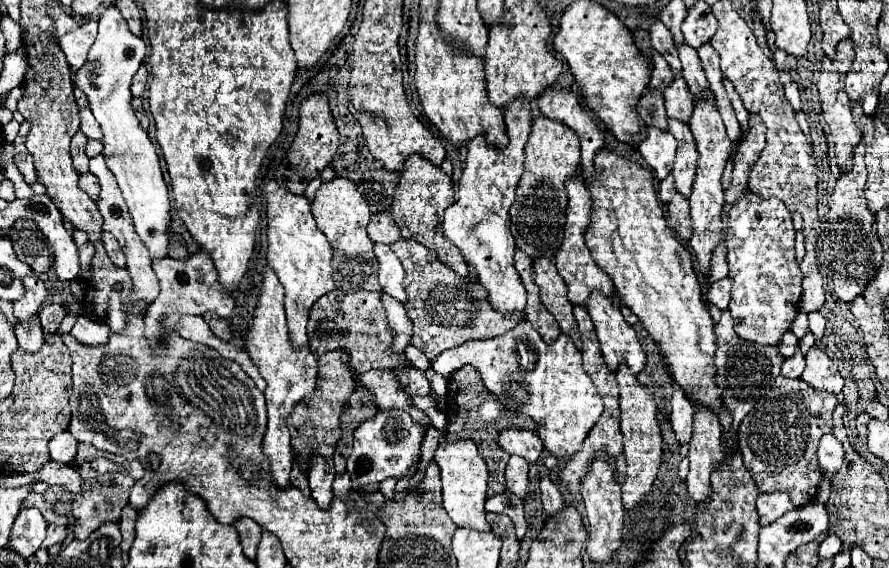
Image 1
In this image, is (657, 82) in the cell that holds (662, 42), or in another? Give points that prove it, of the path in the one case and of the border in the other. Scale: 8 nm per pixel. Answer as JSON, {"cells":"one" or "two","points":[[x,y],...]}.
{"cells":"two","points":[[653,48],[660,55],[662,55],[664,59],[666,59],[668,65],[670,65],[671,70],[675,73],[675,75]]}

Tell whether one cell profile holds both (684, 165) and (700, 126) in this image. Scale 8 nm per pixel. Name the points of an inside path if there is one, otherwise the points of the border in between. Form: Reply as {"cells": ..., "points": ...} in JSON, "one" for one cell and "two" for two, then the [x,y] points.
{"cells":"two","points":[[688,124],[699,151],[694,186],[688,198]]}

